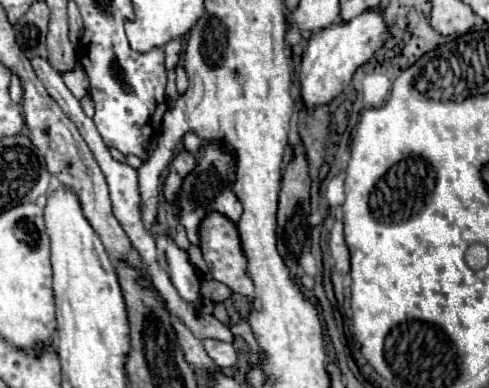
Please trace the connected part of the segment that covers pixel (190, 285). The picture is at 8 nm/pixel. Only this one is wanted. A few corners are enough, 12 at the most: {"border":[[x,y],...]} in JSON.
{"border":[[168,239],[166,265],[180,297],[196,303],[200,277]]}

